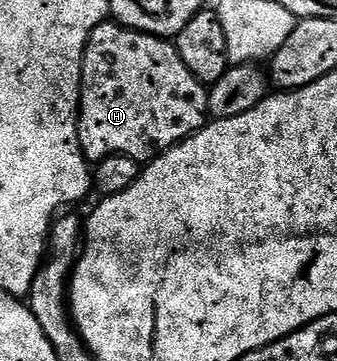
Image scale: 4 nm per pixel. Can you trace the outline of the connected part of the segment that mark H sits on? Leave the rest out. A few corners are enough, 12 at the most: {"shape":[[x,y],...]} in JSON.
{"shape":[[116,21],[81,58],[86,159],[144,165],[200,131],[176,42]]}

